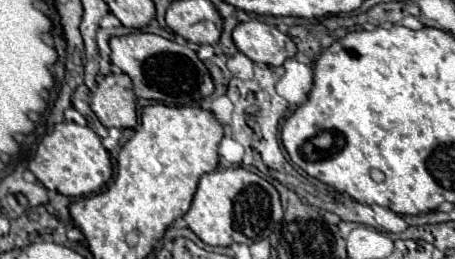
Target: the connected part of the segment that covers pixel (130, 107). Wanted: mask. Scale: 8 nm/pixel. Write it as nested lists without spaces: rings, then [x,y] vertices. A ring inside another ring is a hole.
[[[108,74],[102,78],[102,82],[98,84],[98,90],[94,92],[92,98],[92,110],[98,116],[98,120],[106,126],[106,128],[134,128],[136,126],[136,96],[132,92],[130,86],[132,84],[128,74]]]

